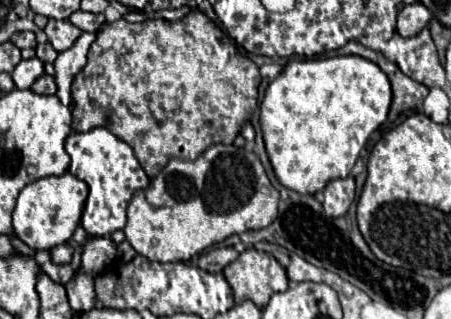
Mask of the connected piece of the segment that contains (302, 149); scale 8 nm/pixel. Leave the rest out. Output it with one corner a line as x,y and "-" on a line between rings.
361,56
291,60
269,84
259,114
277,180
295,192
315,194
331,180
349,176
369,136
387,120
389,106
387,76

